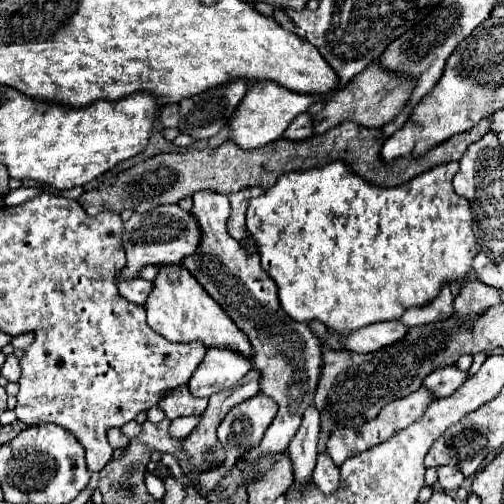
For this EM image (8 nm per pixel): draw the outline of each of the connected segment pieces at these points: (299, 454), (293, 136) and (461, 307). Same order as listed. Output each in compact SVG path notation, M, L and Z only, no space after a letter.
M315 406L305 410L297 434L291 438L289 456L295 470L295 482L303 484L311 480L311 472L317 460L317 438L319 438L319 412Z
M309 114L297 116L283 134L283 138L287 140L305 140L311 136L313 136L313 118Z
M471 278L461 286L459 294L453 300L453 308L461 318L475 318L481 312L485 312L489 306L495 306L499 302L501 296L497 288L487 286L477 278Z

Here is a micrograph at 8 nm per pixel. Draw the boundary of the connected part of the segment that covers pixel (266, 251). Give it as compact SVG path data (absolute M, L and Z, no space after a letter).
M341 160L331 162L323 168L309 168L309 170L303 170L303 172L289 172L289 174L281 176L275 182L273 188L265 190L265 194L261 194L259 198L253 198L249 208L247 208L247 232L259 246L259 256L261 256L263 270L269 274L269 278L279 288L281 308L295 322L319 320L333 332L349 334L349 332L353 332L357 328L363 328L367 324L375 324L375 322L383 322L383 320L399 320L401 314L407 308L423 306L423 304L431 302L439 294L441 284L445 284L453 278L465 276L471 270L471 262L477 256L477 248L475 248L475 236L473 236L473 228L471 228L471 222L473 222L471 206L465 198L457 196L453 186L451 186L451 180L457 174L457 170L459 170L459 162L441 164L433 170L423 172L421 176L415 176L413 180L409 180L401 186L393 186L393 188L381 188L381 186L369 184L361 176L353 174L351 168Z

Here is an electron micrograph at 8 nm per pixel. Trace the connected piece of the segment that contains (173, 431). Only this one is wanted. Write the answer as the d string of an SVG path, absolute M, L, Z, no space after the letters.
M185 416L181 420L173 420L171 428L169 428L169 436L173 436L173 438L189 436L197 428L199 420L201 420L201 416Z

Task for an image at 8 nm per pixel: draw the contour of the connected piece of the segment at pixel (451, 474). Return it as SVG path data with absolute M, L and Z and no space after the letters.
M441 466L439 468L439 484L445 490L457 490L463 484L465 476L461 472L461 468L457 466Z

